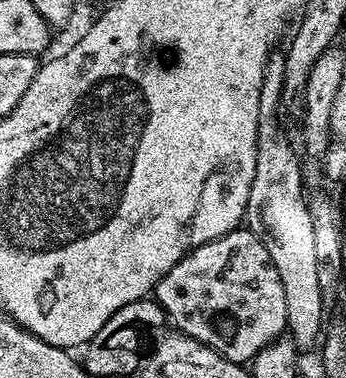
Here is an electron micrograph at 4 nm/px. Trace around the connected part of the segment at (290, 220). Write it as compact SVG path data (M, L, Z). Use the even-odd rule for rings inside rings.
M281 56L270 57L263 72L263 88L259 96L259 120L257 121L257 163L255 176L251 180L251 196L245 209L248 229L260 238L267 248L267 256L271 256L271 264L275 264L275 272L279 272L279 280L283 280L283 296L287 299L287 330L293 342L302 351L318 345L326 325L325 299L327 294L320 288L318 277L318 257L315 256L315 237L312 227L309 202L305 198L305 182L303 162L293 151L291 143L285 139L285 130L277 119L277 109L283 106L281 89L285 84L285 60Z

